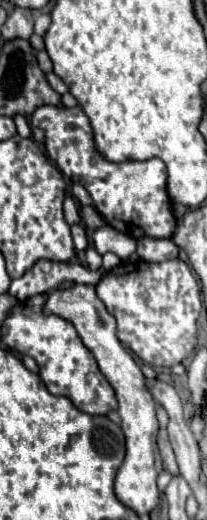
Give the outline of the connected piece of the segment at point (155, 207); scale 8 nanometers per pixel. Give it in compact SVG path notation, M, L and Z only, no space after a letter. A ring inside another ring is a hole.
M40 106L32 116L30 124L44 130L46 154L56 162L62 174L70 176L72 182L82 184L94 200L94 208L104 216L104 220L132 238L152 236L170 238L176 228L176 218L172 212L170 196L166 194L166 166L160 158L144 162L108 162L104 160L92 140L92 128L88 116L80 106L60 108L60 106Z

